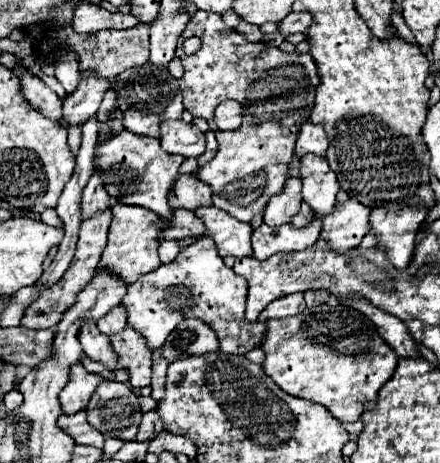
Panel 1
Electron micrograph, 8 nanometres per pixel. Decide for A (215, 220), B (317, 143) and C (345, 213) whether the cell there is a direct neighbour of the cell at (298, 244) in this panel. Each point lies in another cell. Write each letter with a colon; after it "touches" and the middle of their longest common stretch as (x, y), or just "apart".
A: touches (251, 244)
B: apart
C: touches (321, 227)

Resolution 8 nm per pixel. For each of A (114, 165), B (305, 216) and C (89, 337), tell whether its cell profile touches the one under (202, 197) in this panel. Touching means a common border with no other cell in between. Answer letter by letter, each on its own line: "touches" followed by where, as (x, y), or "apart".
A: touches (169, 192)
B: apart
C: apart

